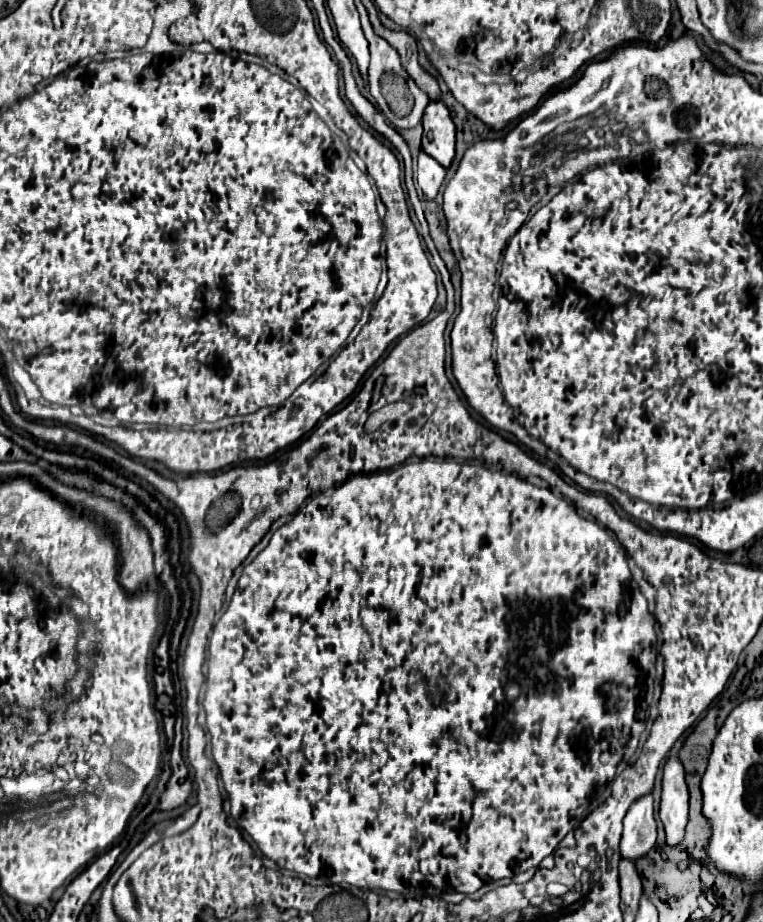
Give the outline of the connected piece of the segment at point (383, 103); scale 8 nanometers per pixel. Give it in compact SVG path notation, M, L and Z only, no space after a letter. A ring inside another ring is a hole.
M367 34L367 40L371 42L371 62L369 62L369 92L377 102L377 108L385 114L385 118L397 126L397 128L413 128L421 122L423 110L429 104L429 98L423 90L417 88L417 84L411 80L411 76L407 74L407 70L401 64L401 58L397 54L397 50L385 42L383 38L379 38L377 34Z

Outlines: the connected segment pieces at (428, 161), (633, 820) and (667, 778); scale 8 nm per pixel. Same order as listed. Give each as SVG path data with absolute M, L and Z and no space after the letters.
M423 150L419 152L419 168L417 168L417 184L423 190L423 194L433 200L443 184L445 178L445 168L431 158L429 154L425 154Z
M645 794L637 798L623 820L623 838L621 838L621 856L637 860L655 846L657 840L657 822L653 816L653 796Z
M669 756L663 768L663 794L659 806L659 818L665 826L667 844L677 844L685 834L689 810L689 790L685 782L685 770L679 756Z

